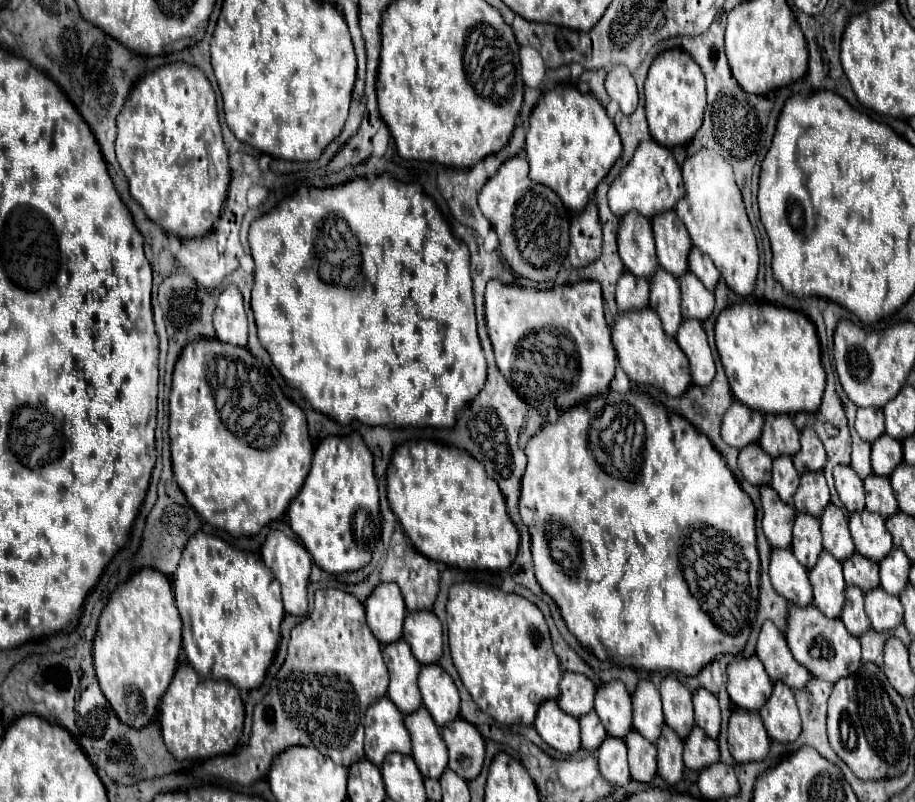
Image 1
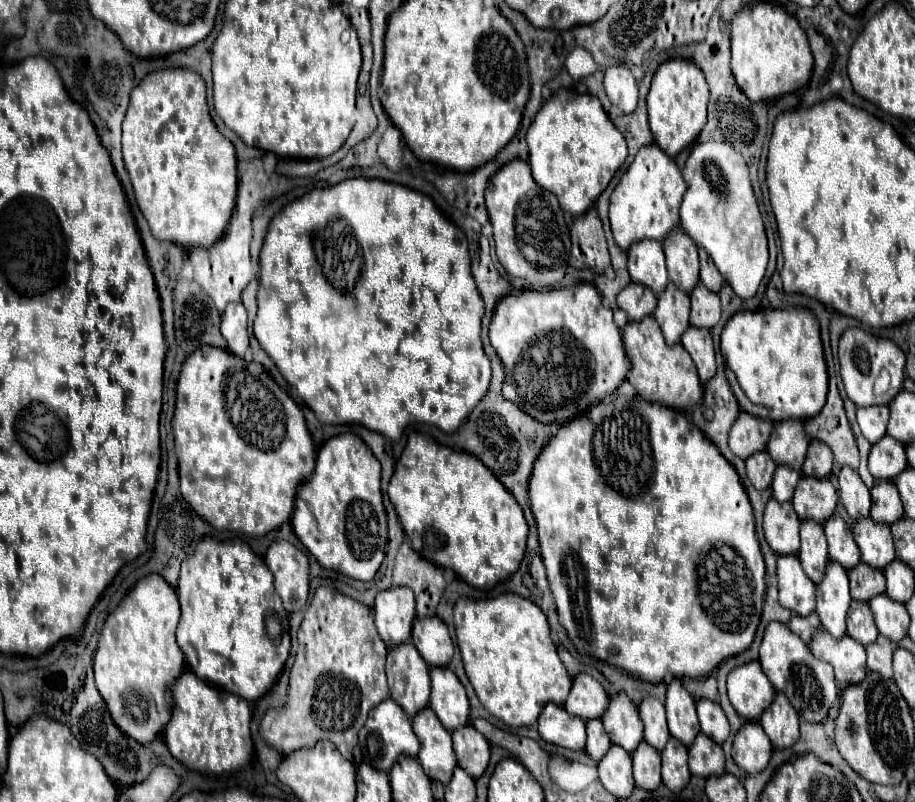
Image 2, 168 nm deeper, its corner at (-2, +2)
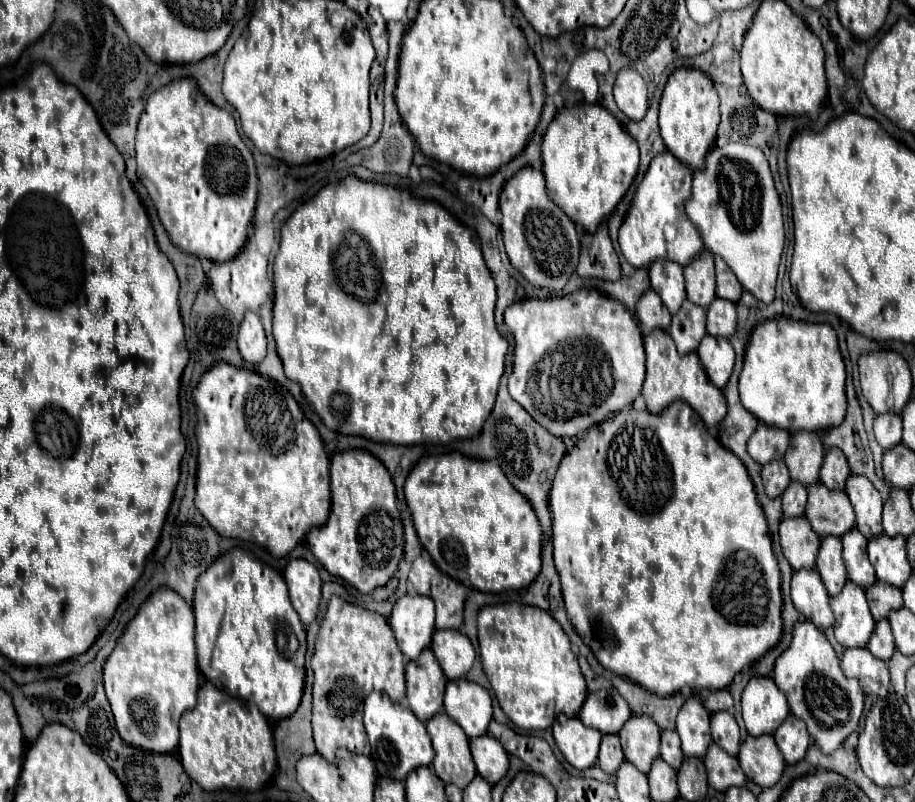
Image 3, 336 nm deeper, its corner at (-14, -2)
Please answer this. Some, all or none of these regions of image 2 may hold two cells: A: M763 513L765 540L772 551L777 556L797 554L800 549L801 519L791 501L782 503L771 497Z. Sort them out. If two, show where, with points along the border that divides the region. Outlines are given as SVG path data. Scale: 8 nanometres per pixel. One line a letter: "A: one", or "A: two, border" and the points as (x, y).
A: one

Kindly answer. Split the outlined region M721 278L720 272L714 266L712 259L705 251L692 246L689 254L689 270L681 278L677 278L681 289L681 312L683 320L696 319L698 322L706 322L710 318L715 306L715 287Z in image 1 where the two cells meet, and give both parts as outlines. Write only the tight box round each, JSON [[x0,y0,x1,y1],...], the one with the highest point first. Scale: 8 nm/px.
[[689,246,721,291],[677,270,715,322]]

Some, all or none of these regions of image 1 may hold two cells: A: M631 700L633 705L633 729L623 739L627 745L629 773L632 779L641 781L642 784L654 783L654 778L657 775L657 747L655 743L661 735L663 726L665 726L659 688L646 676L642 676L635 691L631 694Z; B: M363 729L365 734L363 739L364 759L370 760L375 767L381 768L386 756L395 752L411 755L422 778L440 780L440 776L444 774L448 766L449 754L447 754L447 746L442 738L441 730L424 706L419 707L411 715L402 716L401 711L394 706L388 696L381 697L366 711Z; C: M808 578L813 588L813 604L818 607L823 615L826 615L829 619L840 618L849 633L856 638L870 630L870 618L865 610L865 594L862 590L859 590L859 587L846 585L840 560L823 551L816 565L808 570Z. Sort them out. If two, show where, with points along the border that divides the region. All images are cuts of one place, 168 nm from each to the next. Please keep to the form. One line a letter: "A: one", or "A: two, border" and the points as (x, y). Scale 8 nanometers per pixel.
A: two, border (633, 728), (644, 736), (654, 744)
B: two, border (404, 716), (404, 725), (410, 737), (411, 754)
C: two, border (847, 586), (844, 590), (844, 605), (840, 617)

